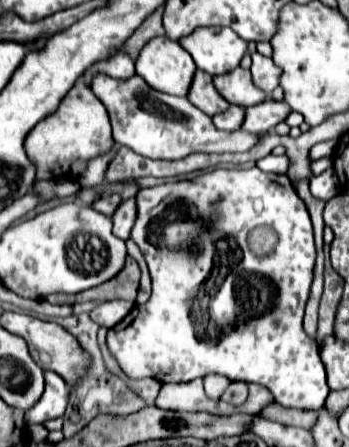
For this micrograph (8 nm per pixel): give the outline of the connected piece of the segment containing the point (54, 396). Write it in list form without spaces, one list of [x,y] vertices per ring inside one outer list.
[[[46,372],[46,390],[44,390],[40,402],[32,410],[26,412],[26,422],[42,424],[46,420],[64,416],[68,400],[70,400],[68,384],[56,372]]]

